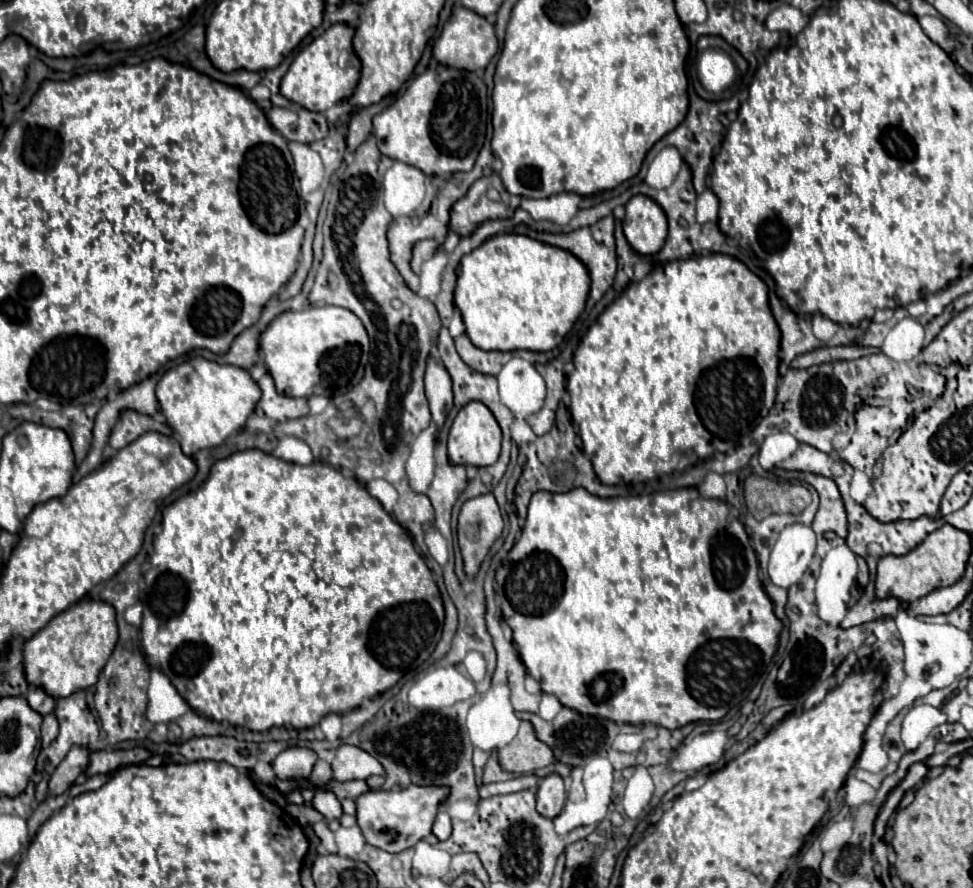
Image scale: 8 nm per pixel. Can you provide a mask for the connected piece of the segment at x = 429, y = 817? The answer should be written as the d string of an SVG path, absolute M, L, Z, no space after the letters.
M408 786L404 790L370 790L356 800L356 822L370 846L376 846L384 852L400 852L414 846L418 840L426 838L432 832L432 822L436 816L438 804L444 800L448 790L440 790L438 786Z

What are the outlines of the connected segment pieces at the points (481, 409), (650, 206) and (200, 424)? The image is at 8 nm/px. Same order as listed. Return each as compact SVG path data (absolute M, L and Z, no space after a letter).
M470 402L458 412L448 434L450 464L452 466L478 466L478 468L492 466L500 456L500 442L502 442L502 432L492 412L482 402Z
M638 194L626 204L622 230L636 254L654 256L666 240L666 214L648 196Z
M192 358L170 368L162 376L156 388L156 398L182 452L192 456L198 450L220 446L228 436L240 432L260 400L260 388L250 378L248 370L210 362L206 358Z

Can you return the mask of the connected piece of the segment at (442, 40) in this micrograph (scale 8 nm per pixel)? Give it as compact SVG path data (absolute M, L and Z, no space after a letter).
M462 6L452 12L450 20L444 24L440 36L434 40L432 46L432 54L438 64L454 70L470 70L470 72L486 68L496 52L498 52L498 40L494 34L494 26L488 24L482 16Z

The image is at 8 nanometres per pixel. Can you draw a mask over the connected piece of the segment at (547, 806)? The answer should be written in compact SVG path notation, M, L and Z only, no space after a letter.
M558 774L542 778L536 792L536 810L546 818L556 818L566 804L566 788Z

